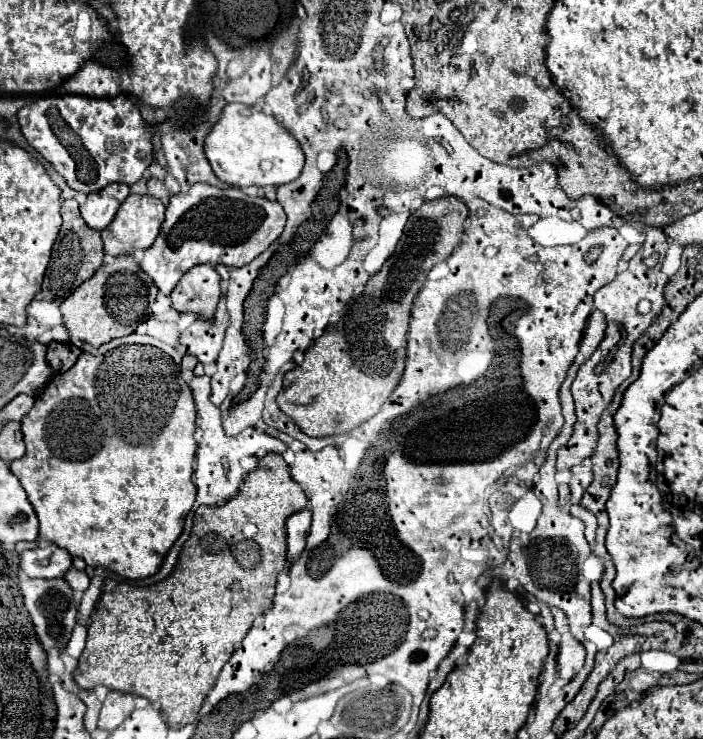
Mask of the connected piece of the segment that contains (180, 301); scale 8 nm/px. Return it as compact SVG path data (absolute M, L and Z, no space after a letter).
M199 264L189 270L171 292L171 302L177 312L193 312L203 320L213 320L221 298L221 276L211 264Z

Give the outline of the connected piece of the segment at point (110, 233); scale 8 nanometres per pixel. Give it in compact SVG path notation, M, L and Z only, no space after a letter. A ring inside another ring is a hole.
M129 194L129 198L121 204L121 208L119 208L117 216L113 218L113 222L101 232L105 254L121 256L121 254L133 254L135 250L151 248L157 234L159 234L159 230L161 230L163 214L165 214L165 206L159 198Z

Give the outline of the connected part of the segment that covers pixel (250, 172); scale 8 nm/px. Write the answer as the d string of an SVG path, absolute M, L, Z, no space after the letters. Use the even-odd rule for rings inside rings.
M245 104L225 106L219 122L205 140L205 154L217 178L237 188L289 184L299 178L305 164L299 142L273 116Z

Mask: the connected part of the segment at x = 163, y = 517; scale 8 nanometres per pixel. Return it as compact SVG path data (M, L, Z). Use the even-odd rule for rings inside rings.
M139 344L119 346L111 352L107 352L105 356L81 354L73 368L69 368L63 374L55 374L49 380L49 384L43 388L43 392L35 398L35 406L31 408L31 412L23 418L21 428L23 428L27 452L23 458L13 460L9 468L19 478L23 490L27 492L31 506L35 508L35 514L39 518L39 538L49 540L49 542L65 548L73 556L83 558L87 562L87 566L91 566L91 568L103 566L129 580L143 580L147 576L153 576L161 568L163 558L167 556L173 542L181 536L185 516L189 514L189 510L193 508L193 502L195 502L195 486L191 482L193 458L195 458L195 450L197 450L197 442L193 438L195 406L193 406L191 388L183 382L177 364L169 356L165 356L161 350L157 350L153 346L139 346ZM169 376L173 376L173 384L161 384Z

